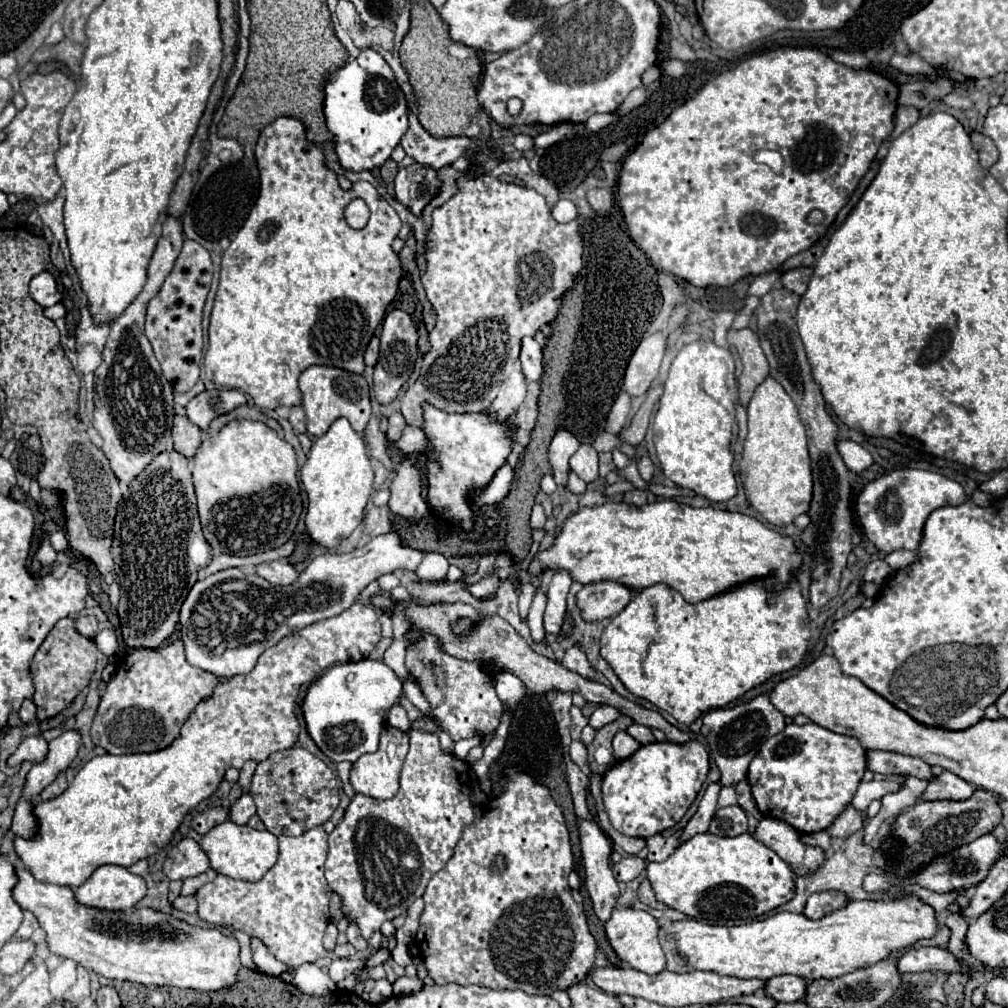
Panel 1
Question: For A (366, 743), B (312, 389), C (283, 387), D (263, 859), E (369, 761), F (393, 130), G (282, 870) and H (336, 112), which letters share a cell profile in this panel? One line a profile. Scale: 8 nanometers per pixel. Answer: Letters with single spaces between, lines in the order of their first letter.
A
B
C
D
E
F H
G

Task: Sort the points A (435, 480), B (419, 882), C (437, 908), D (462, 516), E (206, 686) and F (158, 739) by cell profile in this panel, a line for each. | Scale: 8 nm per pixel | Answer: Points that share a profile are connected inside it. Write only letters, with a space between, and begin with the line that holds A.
A D
B
C
E F

